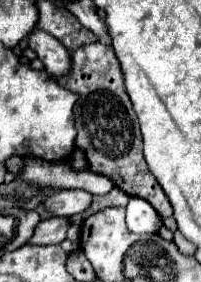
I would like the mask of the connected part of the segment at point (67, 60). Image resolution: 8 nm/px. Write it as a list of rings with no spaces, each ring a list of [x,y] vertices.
[[[35,29],[29,35],[29,47],[39,55],[39,59],[45,63],[45,69],[51,75],[61,77],[61,75],[67,75],[71,71],[71,53],[53,35]]]

